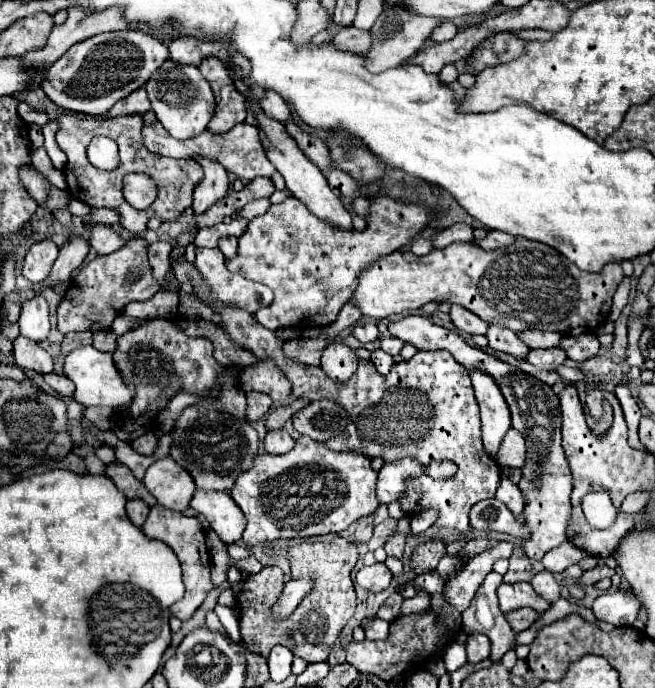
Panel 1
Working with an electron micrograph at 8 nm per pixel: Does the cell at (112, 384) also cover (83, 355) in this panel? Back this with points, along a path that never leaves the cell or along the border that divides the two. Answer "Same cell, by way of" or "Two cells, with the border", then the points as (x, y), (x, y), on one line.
Same cell, by way of (93, 375)

